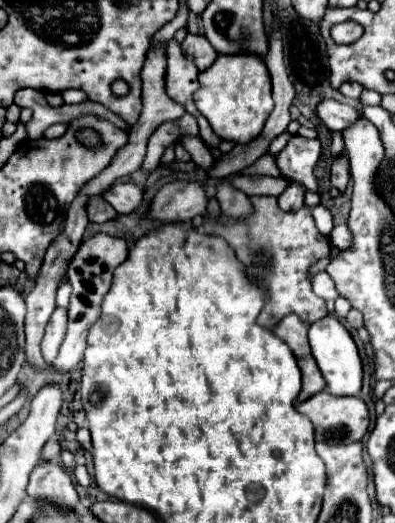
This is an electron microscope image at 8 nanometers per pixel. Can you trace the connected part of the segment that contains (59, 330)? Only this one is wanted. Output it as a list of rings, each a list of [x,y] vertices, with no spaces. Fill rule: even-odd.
[[[57,307],[47,323],[47,329],[45,329],[45,337],[41,341],[41,351],[43,351],[43,359],[47,363],[53,363],[57,353],[59,353],[59,347],[65,339],[65,333],[67,333],[67,309],[63,307]]]

